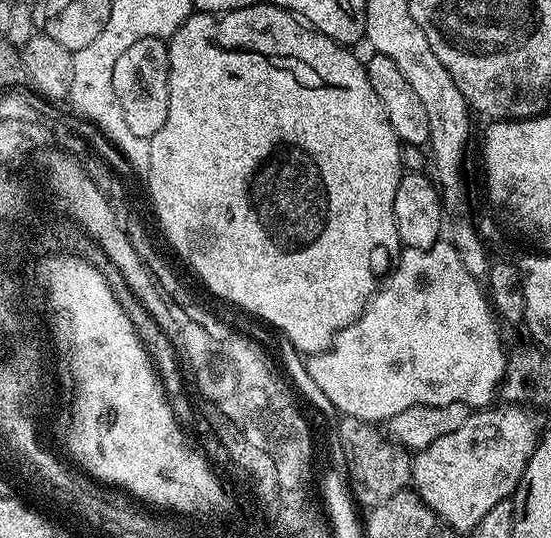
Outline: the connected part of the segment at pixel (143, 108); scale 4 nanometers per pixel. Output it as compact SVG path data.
M166 40L135 41L135 45L126 49L119 61L115 61L113 84L115 97L119 97L119 106L123 109L123 117L128 127L138 137L148 140L155 133L159 133L159 129L163 129L163 121L167 121L169 104L169 48Z

